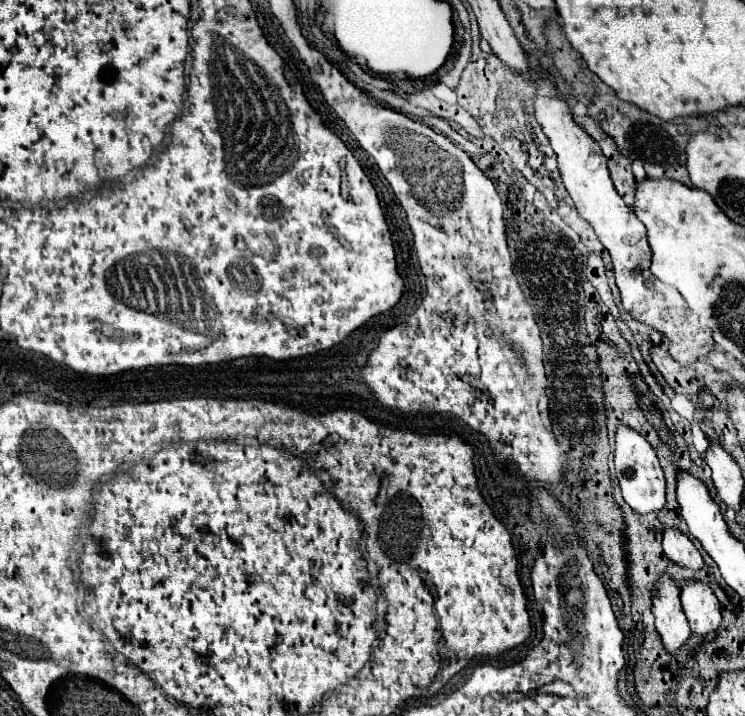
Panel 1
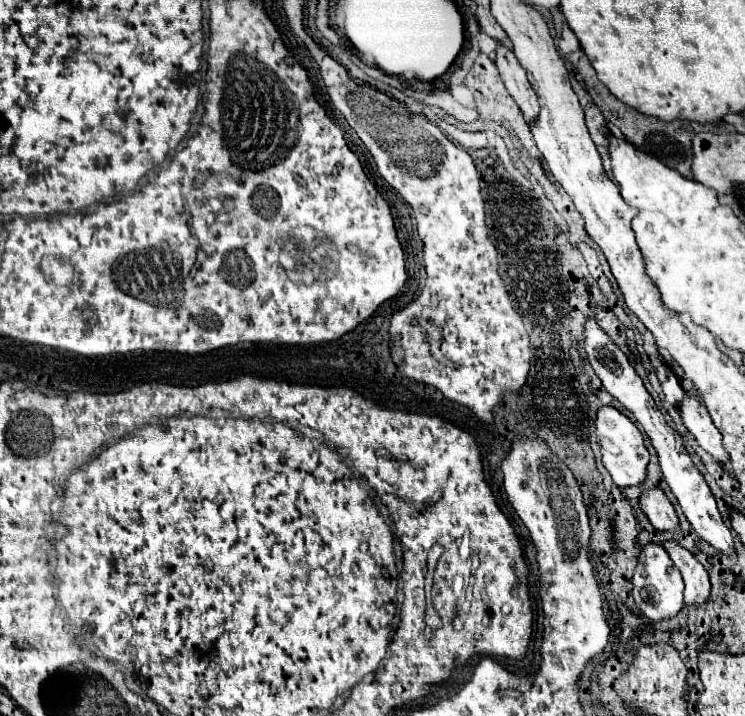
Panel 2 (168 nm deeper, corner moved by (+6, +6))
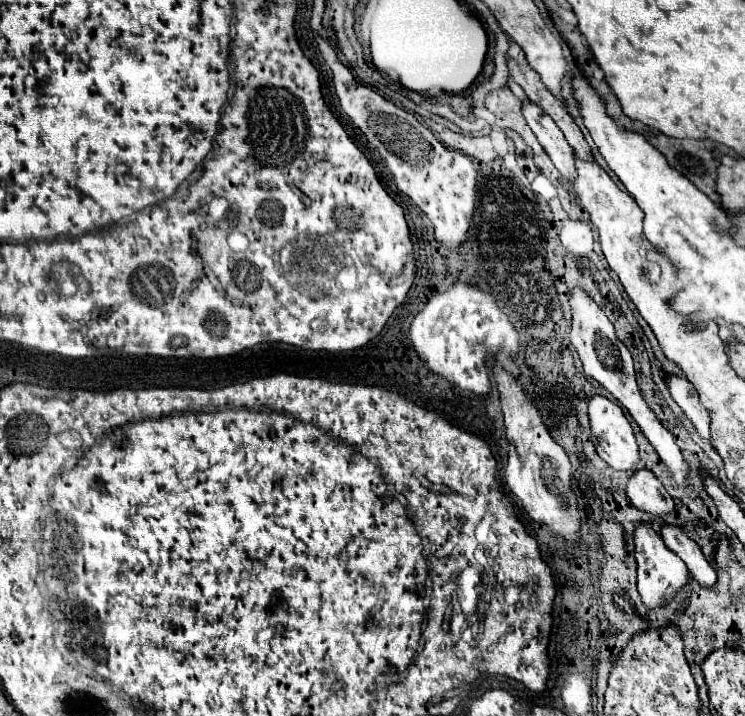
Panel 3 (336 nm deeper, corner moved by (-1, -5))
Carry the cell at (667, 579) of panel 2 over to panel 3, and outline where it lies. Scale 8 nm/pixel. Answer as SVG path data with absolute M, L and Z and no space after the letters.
M640 523L634 531L634 543L636 543L636 561L638 561L638 593L648 609L658 609L676 599L676 595L684 593L690 583L690 573L684 565L684 561L672 553L662 537L652 531L648 525Z

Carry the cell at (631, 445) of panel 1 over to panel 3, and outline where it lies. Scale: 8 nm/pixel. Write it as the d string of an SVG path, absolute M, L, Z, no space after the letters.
M596 395L590 399L588 415L590 415L590 427L592 427L592 437L594 437L598 455L612 469L624 469L624 471L640 469L640 451L638 451L638 443L634 437L634 429L632 429L630 421L624 417L622 409L616 403L612 403L610 399Z

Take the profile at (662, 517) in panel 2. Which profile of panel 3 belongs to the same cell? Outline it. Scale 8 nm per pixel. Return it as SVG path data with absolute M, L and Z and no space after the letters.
M640 469L630 477L626 495L630 497L630 501L636 509L640 509L656 519L664 519L668 513L674 511L672 497L648 469Z

